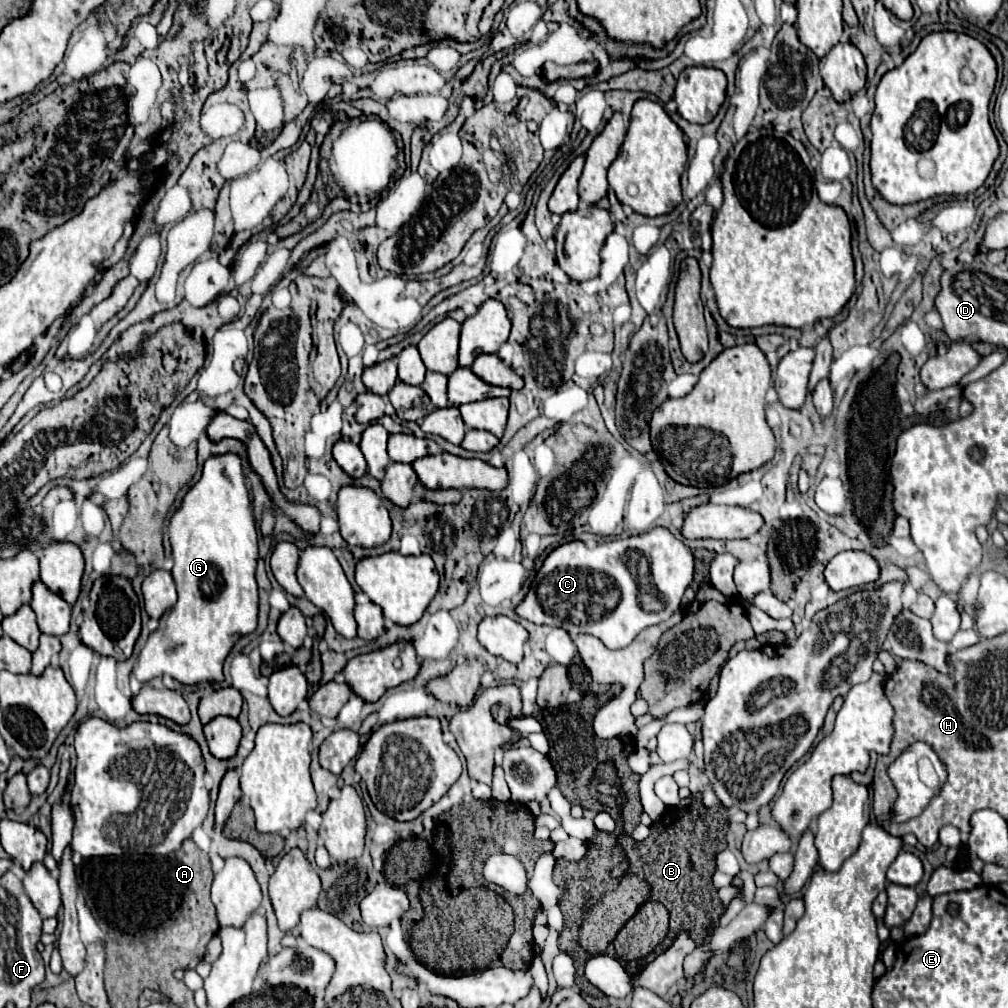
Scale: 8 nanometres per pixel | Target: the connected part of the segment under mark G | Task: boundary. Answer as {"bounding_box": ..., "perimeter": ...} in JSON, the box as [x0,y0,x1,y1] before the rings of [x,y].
{"bounding_box":[135,455,259,685],"perimeter":[[[221,455],[207,459],[203,467],[203,477],[195,487],[185,495],[179,511],[171,517],[169,523],[171,539],[171,557],[173,557],[173,581],[177,587],[177,603],[161,619],[157,631],[147,639],[145,649],[139,653],[139,665],[135,665],[135,677],[141,683],[149,683],[159,675],[173,677],[181,685],[199,685],[199,683],[221,683],[223,681],[223,663],[231,647],[239,641],[241,635],[249,635],[257,629],[259,597],[255,581],[257,565],[257,531],[255,517],[245,489],[245,477],[241,471],[241,461],[237,455]]]}

